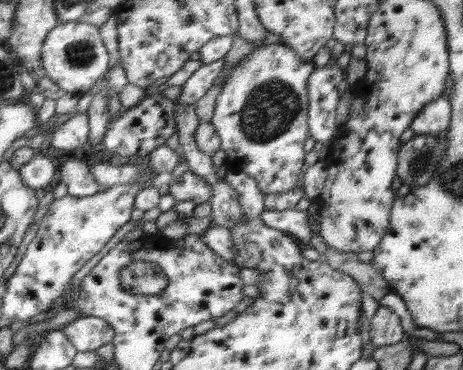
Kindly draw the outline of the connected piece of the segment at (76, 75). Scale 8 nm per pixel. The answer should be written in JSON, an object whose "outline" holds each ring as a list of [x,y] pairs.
{"outline":[[[61,23],[47,39],[42,59],[47,74],[62,89],[79,96],[89,93],[111,69],[111,53],[103,41],[101,27],[93,23]]]}

